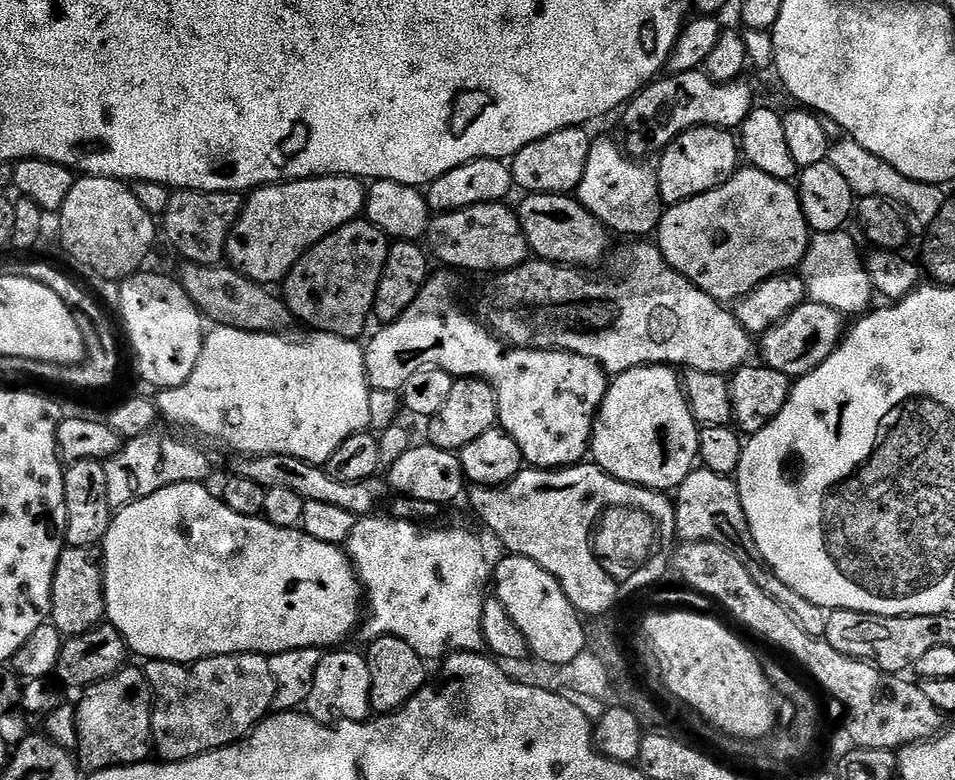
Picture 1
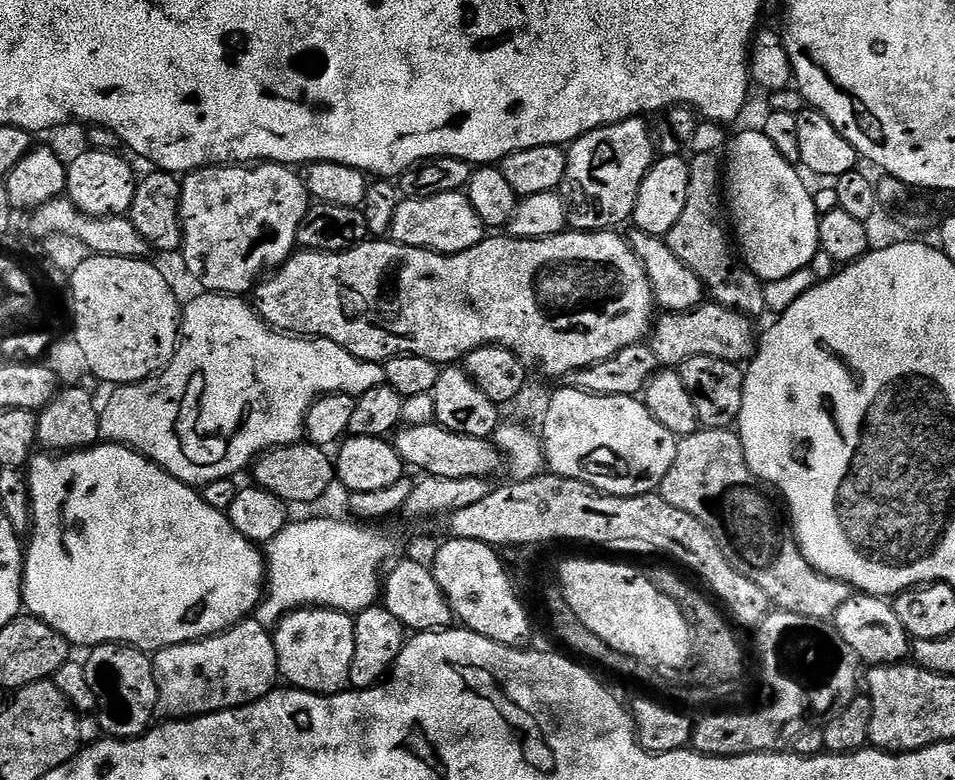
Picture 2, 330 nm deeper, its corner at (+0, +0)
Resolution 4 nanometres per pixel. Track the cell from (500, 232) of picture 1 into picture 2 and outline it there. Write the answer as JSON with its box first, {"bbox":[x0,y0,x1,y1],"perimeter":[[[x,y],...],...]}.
{"bbox":[390,192,486,256],"perimeter":[[[451,192],[434,194],[434,198],[421,200],[401,199],[398,210],[394,210],[390,236],[402,246],[426,248],[442,256],[453,256],[478,246],[486,238],[486,229],[482,218],[474,214],[467,195],[464,192]]]}

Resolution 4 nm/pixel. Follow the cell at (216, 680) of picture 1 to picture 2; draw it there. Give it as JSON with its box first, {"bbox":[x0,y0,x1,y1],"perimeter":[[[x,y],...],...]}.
{"bbox":[151,618,280,721],"perimeter":[[[254,618],[204,640],[161,648],[151,662],[158,686],[156,707],[168,715],[165,717],[169,721],[195,720],[198,716],[253,704],[277,687],[280,676],[273,633]]]}

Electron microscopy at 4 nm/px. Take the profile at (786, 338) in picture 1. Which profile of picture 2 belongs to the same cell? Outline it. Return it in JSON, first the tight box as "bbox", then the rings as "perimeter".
{"bbox":[650,302,758,369],"perimeter":[[[705,302],[688,312],[664,312],[661,317],[653,323],[650,347],[657,365],[665,369],[679,369],[681,362],[695,356],[722,358],[743,365],[756,355],[758,332],[752,329],[753,321],[720,304]]]}

